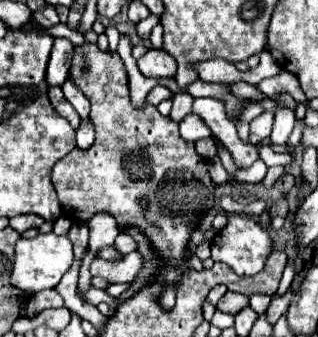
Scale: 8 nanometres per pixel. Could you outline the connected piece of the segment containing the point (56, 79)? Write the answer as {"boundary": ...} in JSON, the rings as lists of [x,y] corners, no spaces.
{"boundary":[[[56,38],[48,62],[48,86],[62,86],[70,76],[70,64],[74,56],[74,44],[66,38]]]}

